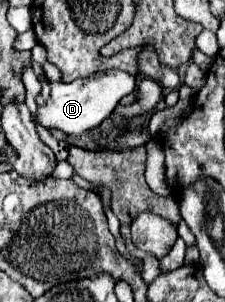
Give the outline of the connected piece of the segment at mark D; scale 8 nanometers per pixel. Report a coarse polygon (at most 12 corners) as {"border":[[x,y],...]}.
{"border":[[118,69],[52,83],[34,123],[80,135],[110,117],[136,77]]}

